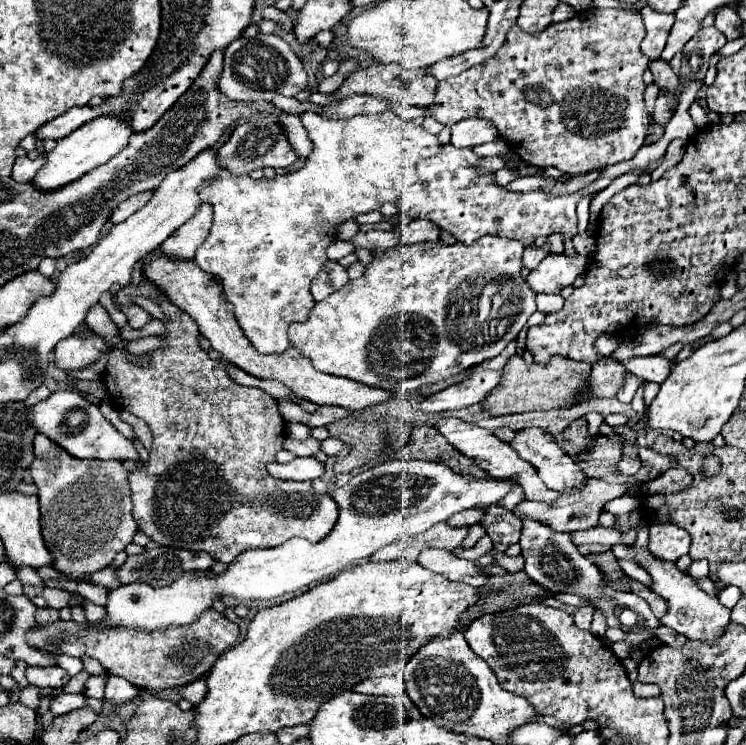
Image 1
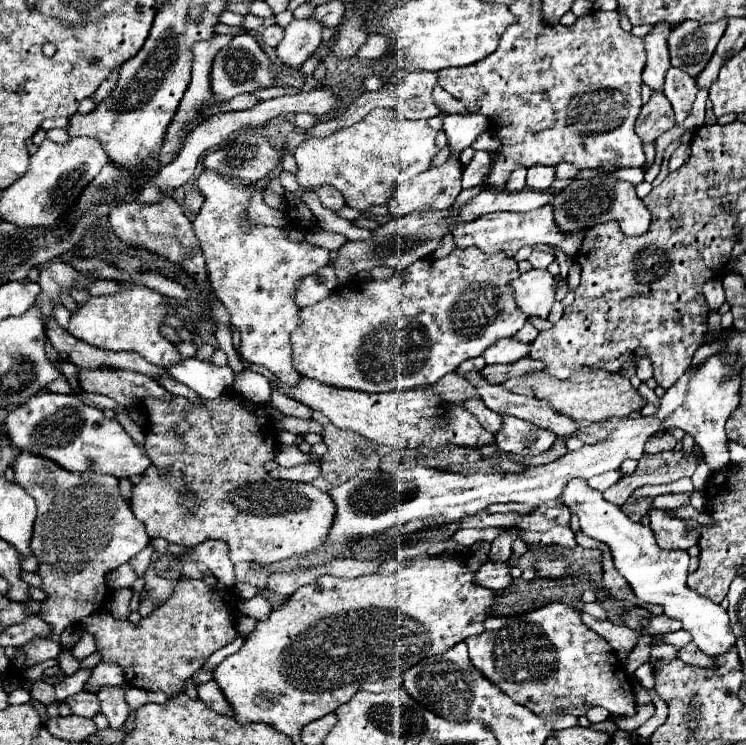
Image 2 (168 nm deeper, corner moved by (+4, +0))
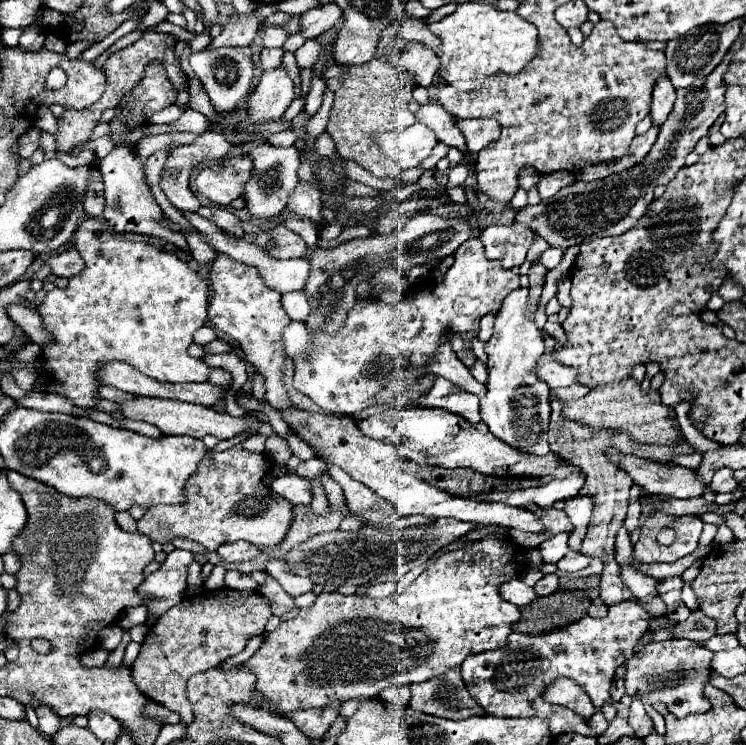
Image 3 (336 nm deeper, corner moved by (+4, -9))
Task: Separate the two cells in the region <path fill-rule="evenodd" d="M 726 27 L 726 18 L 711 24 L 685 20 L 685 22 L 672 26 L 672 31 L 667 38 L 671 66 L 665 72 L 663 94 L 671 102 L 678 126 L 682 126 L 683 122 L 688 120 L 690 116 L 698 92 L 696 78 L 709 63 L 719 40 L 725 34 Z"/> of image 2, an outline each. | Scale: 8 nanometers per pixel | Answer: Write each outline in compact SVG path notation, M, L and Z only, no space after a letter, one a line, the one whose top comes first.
M726 18L711 24L685 20L672 26L667 38L671 66L697 78L713 56L726 27Z
M669 66L665 72L663 94L671 102L678 126L688 120L697 92L696 78L690 77L686 71Z

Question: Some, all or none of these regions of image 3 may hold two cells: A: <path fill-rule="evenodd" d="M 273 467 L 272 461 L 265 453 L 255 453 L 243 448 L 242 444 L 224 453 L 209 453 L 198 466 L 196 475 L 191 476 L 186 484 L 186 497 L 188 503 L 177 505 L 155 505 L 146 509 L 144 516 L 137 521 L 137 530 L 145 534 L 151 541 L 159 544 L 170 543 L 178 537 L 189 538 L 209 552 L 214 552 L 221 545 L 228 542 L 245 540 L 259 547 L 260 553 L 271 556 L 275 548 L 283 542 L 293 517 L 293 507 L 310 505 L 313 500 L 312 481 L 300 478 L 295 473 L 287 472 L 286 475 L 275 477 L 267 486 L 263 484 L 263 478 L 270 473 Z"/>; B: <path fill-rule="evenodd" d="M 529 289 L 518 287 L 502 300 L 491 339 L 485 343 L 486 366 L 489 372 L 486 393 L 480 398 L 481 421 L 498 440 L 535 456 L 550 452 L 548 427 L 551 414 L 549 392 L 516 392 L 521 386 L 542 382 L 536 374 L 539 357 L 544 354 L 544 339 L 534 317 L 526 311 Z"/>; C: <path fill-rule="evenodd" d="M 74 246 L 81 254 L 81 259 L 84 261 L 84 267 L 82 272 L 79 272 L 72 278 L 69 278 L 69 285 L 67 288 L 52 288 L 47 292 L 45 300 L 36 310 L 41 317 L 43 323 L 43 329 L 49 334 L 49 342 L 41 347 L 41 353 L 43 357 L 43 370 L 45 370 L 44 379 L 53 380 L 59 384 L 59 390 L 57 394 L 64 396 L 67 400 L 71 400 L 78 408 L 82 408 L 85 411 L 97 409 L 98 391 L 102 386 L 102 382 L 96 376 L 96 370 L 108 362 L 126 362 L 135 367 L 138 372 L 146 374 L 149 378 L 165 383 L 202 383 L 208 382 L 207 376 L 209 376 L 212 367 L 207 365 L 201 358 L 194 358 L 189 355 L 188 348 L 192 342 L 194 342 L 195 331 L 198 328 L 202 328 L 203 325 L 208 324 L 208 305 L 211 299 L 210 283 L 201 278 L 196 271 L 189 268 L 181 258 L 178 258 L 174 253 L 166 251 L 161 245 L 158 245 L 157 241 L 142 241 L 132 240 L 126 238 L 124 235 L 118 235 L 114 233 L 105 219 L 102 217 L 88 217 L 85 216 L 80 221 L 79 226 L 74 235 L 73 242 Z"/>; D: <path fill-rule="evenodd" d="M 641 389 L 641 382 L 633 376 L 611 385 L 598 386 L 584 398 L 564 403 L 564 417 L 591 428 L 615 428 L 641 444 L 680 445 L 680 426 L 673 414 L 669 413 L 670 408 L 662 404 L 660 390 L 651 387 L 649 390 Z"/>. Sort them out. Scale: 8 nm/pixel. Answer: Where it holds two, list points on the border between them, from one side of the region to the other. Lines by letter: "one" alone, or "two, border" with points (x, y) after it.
A: two, border (268, 486), (272, 491), (285, 498), (294, 506)
B: one
C: one
D: one

